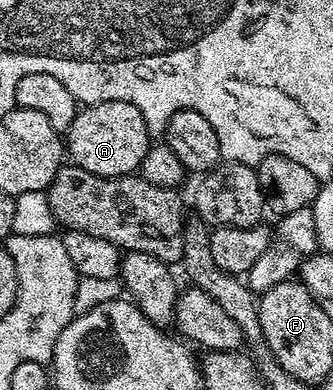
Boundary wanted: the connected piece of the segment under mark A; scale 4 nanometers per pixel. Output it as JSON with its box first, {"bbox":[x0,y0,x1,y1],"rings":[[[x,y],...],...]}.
{"bbox":[65,102,153,176],"rings":[[[97,102],[80,107],[65,133],[65,152],[70,163],[76,164],[78,168],[89,170],[89,174],[98,176],[130,176],[138,173],[141,162],[152,143],[153,137],[147,131],[147,123],[141,110],[137,110],[137,106],[129,102]]]}

